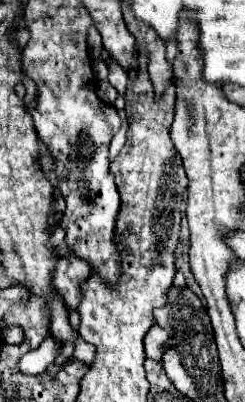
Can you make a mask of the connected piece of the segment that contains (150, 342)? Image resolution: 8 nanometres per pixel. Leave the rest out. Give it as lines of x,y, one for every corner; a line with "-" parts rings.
152,326
144,338
144,348
146,356
160,360
164,354
164,346
168,344
168,332
162,326

